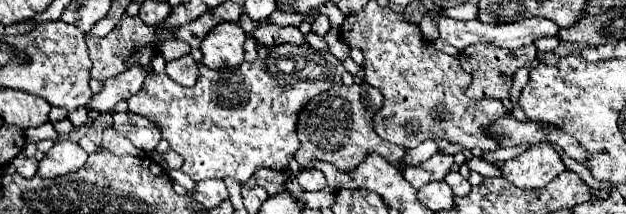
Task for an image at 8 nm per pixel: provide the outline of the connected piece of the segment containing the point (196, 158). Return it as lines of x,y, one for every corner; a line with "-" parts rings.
304,42
300,46
260,46
258,58
252,64
244,62
236,68
212,70
200,62
198,72
200,74
196,86
192,88
174,82
168,74
152,72
148,84
144,84
144,88
136,96
128,98
128,108
160,128
162,138
168,140
170,148
184,158
182,172
188,174
194,182
226,176
238,182
246,182
260,166
276,170
288,168
290,160
300,150
300,140
296,136
298,114
302,112
304,104
308,104
308,100
312,100
320,92
326,92
336,84
336,80
340,80
340,74
344,74
344,66
334,54
320,52

